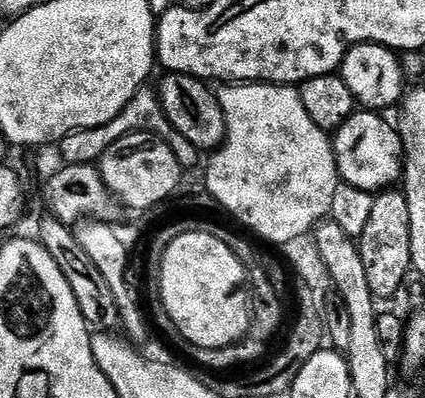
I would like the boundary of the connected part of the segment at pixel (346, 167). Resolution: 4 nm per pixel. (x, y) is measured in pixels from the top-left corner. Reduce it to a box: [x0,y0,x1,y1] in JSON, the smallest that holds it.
[333,109,403,193]

